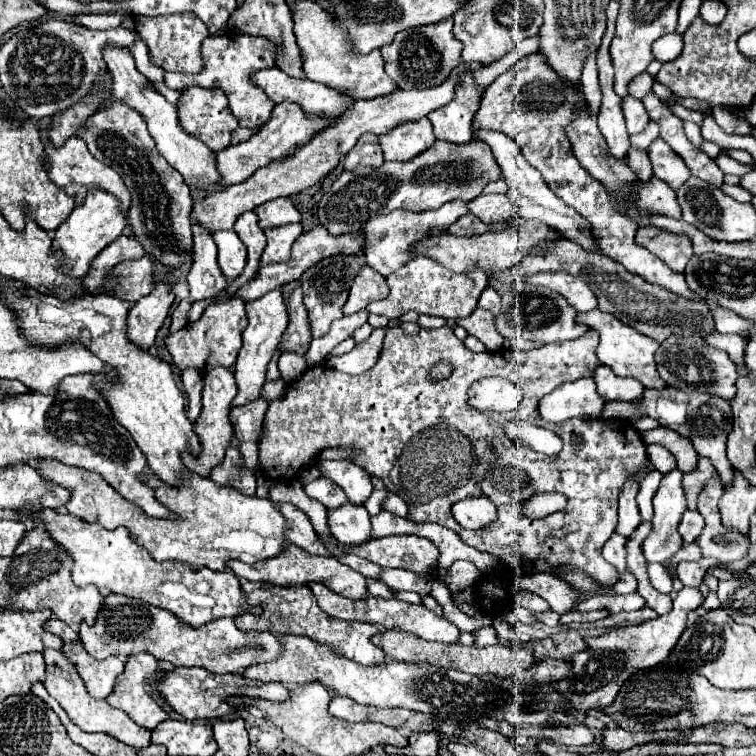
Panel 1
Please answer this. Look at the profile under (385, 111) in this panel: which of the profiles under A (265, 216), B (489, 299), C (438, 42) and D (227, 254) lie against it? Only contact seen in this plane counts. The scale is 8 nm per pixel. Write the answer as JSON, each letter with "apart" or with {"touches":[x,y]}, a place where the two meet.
{"A":{"touches":[271,199]},"B":"apart","C":{"touches":[424,87]},"D":{"touches":[222,229]}}

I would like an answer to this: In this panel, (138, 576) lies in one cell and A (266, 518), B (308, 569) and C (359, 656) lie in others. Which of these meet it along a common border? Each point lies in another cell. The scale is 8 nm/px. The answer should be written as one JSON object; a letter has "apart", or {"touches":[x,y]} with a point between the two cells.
{"A":{"touches":[141,544]},"B":{"touches":[233,573]},"C":{"touches":[248,603]}}

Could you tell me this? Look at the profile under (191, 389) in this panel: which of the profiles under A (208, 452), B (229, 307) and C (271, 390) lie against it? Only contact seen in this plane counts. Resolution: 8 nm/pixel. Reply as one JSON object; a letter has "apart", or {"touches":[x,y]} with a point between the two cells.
{"A":{"touches":[201,398]},"B":{"touches":[193,367]},"C":"apart"}

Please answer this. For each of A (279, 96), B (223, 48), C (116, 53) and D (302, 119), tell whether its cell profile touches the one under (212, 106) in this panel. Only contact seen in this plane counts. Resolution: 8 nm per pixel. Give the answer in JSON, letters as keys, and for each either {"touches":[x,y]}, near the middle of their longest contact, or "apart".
{"A":"apart","B":{"touches":[225,95]},"C":{"touches":[191,134]},"D":{"touches":[222,149]}}

